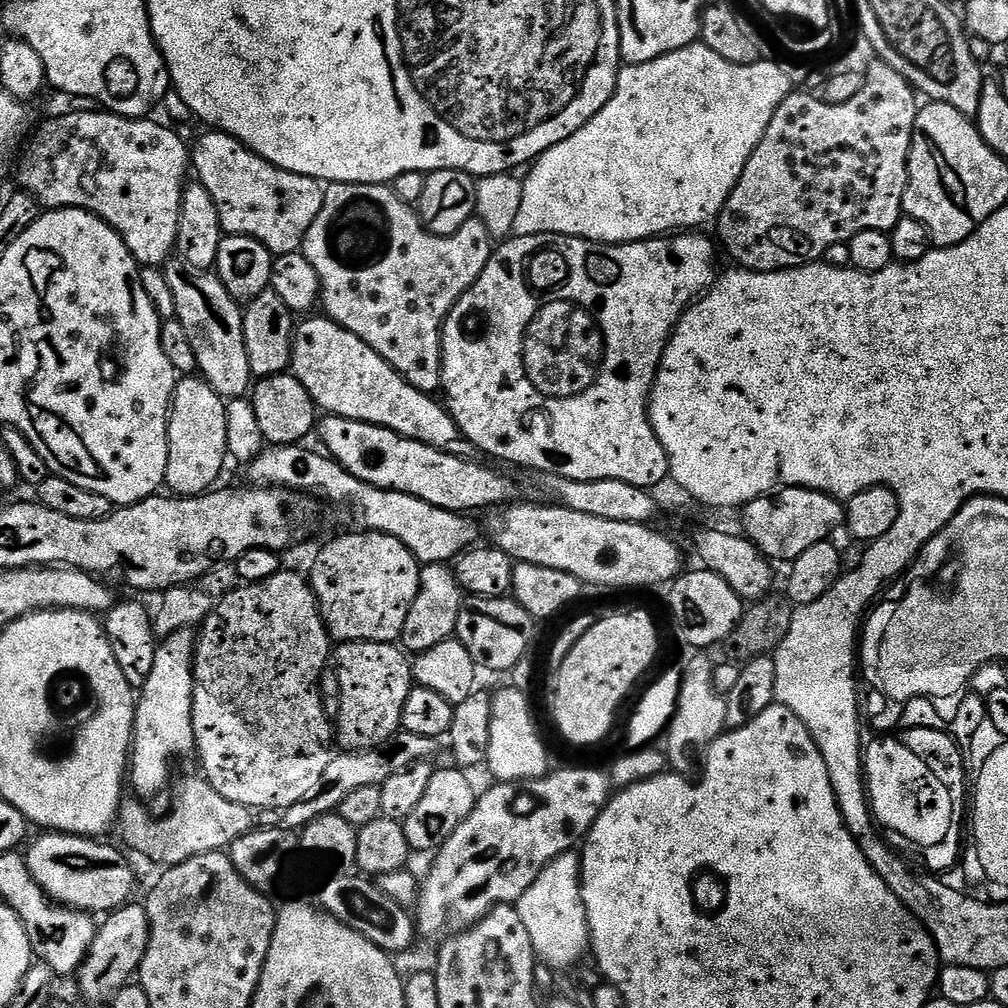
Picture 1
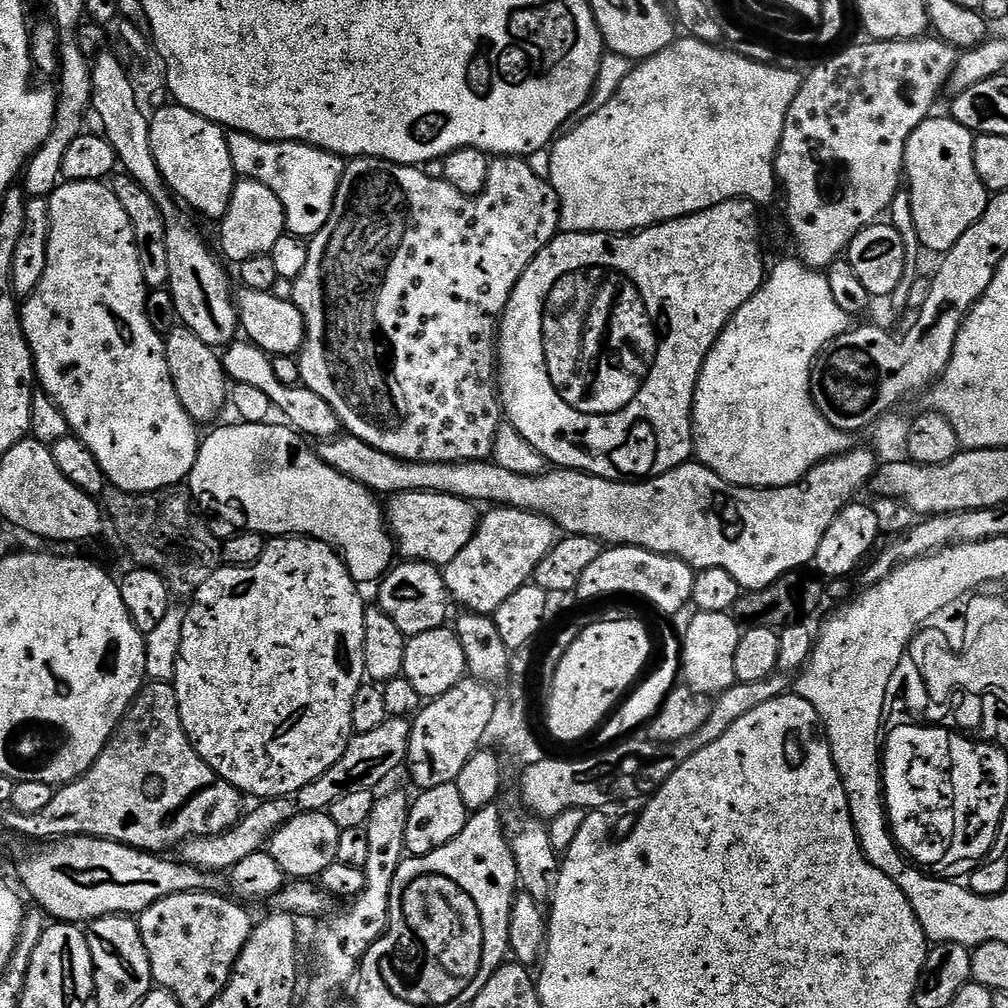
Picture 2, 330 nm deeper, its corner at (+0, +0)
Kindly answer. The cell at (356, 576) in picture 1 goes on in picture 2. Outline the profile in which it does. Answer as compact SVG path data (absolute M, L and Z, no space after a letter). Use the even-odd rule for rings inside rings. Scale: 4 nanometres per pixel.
M404 560L384 573L378 584L379 588L379 608L390 614L394 622L398 622L398 630L402 630L405 638L426 634L426 630L445 627L447 620L444 619L448 616L450 597L443 571L437 565L421 560Z

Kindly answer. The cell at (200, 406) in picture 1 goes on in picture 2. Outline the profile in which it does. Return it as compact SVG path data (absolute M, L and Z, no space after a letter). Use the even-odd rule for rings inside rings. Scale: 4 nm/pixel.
M177 326L171 328L164 336L164 353L166 362L170 366L170 378L174 382L174 390L178 390L178 402L190 414L190 418L197 425L211 425L216 415L219 414L230 400L230 381L224 371L224 362L217 349L206 346L194 330Z

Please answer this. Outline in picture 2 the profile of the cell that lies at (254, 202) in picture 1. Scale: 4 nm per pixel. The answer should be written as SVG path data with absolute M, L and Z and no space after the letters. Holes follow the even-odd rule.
M245 132L227 133L230 146L230 158L234 162L237 177L262 182L262 186L270 186L274 194L278 194L278 202L282 202L284 211L284 226L291 235L301 238L311 238L326 226L330 218L330 210L334 210L334 198L338 194L338 186L344 177L346 160L343 156L335 156L321 148L313 148L310 144L299 144L293 140L263 140Z

